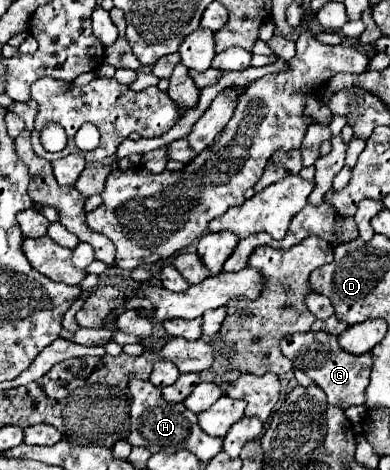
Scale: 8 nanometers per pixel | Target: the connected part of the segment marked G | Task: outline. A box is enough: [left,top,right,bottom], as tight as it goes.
[280,332,372,410]

